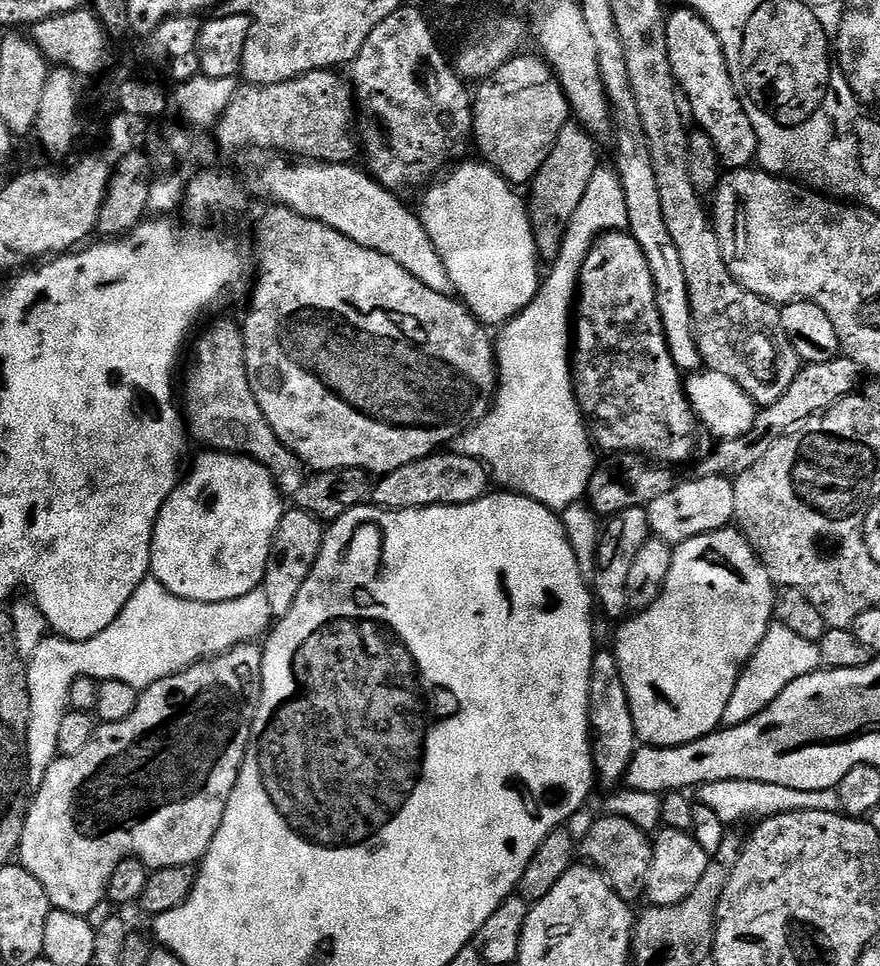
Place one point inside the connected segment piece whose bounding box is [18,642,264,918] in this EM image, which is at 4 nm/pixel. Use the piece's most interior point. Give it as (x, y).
(154, 786)

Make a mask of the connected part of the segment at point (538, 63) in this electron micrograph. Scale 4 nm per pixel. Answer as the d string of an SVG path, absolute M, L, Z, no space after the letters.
M518 54L510 58L506 66L498 66L494 74L475 85L472 96L472 140L474 148L480 151L479 159L491 164L513 186L531 185L538 170L542 170L554 142L558 142L562 126L570 122L568 99L552 69L548 67L548 61L536 54L524 55Z

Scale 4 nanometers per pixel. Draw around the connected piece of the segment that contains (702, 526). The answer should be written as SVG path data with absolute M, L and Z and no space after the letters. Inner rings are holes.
M702 476L677 483L662 498L654 498L646 509L651 535L673 546L707 532L717 532L733 523L734 483L727 476Z

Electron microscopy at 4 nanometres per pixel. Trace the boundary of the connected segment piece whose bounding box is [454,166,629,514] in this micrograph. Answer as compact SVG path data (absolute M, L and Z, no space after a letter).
M607 166L596 168L590 183L578 204L573 217L564 231L560 253L551 261L552 268L540 281L536 297L518 313L513 320L499 329L500 337L494 340L494 355L498 383L494 403L472 429L461 431L454 441L455 451L484 463L501 489L516 492L530 498L557 514L572 504L579 504L587 497L590 478L598 467L597 449L584 423L584 416L577 406L572 390L572 365L570 363L570 317L574 312L574 297L578 292L578 281L584 255L592 243L605 232L623 231L628 227L629 212L626 210L625 192L619 176Z

